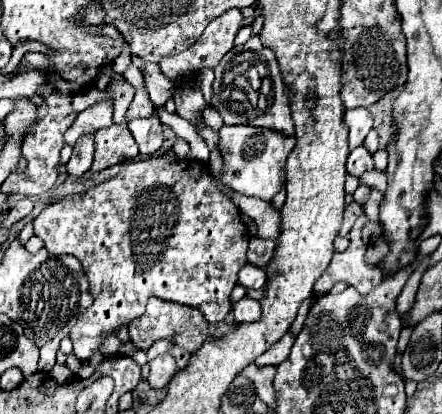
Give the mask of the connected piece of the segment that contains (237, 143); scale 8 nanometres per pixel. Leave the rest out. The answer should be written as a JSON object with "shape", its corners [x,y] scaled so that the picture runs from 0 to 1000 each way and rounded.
{"shape":[[[507,304],[498,314],[498,348],[493,348],[507,391],[502,440],[520,449],[529,464],[611,488],[647,444],[643,396],[661,357],[665,357],[665,333],[652,333],[643,324],[633,329],[633,319],[615,319],[606,309]]]}

